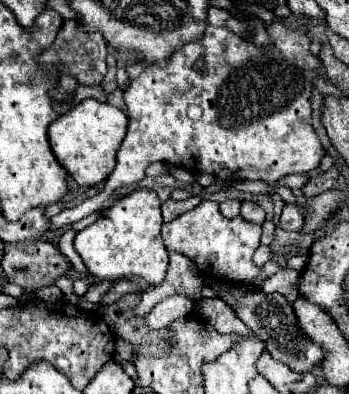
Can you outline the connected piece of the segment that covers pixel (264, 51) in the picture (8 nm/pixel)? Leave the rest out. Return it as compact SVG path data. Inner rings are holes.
M274 21L266 31L272 39L272 47L258 47L246 37L228 31L228 27L206 25L202 37L174 51L164 67L158 63L148 65L138 79L130 81L128 89L122 93L130 119L128 131L118 149L116 167L106 179L106 187L94 197L82 201L82 205L64 209L56 217L52 217L50 225L68 227L70 223L80 221L92 211L100 211L102 203L108 201L116 189L138 183L144 177L144 169L154 161L180 165L188 171L212 173L218 179L262 179L270 183L290 173L308 173L316 169L320 165L320 159L324 157L324 149L310 123L310 99L312 79L318 75L320 61L310 53L310 37L302 29L292 29L284 21ZM190 105L198 105L202 109L200 119L192 121L188 117Z

